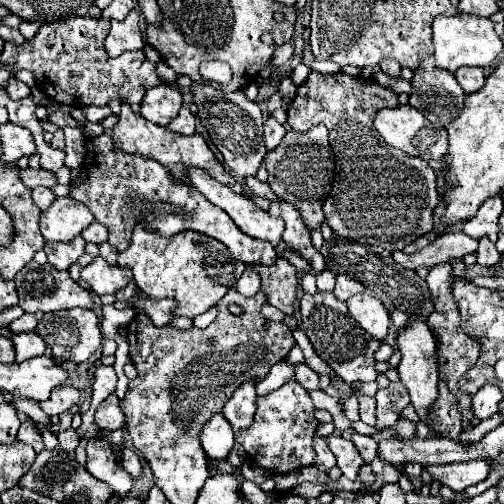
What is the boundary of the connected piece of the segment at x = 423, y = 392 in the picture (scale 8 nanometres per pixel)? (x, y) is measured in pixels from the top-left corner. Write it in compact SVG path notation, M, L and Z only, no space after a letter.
M413 320L407 328L403 328L397 336L397 348L401 352L401 362L397 366L401 384L409 390L411 396L411 404L417 410L417 416L429 424L429 412L431 406L435 404L435 400L439 398L439 388L437 388L437 380L439 380L439 370L437 370L437 340L431 334L427 324L421 324L421 320Z

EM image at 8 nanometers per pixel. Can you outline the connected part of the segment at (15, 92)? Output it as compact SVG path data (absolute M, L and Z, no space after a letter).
M9 78L7 94L9 94L13 100L23 100L23 98L29 98L29 96L31 96L31 88L29 88L27 84L19 82L17 78Z

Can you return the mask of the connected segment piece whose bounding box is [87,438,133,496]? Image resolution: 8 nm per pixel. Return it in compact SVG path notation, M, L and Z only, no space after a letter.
M103 438L87 440L87 472L97 480L109 484L115 494L127 494L133 486L133 476L123 470L119 464L115 450Z

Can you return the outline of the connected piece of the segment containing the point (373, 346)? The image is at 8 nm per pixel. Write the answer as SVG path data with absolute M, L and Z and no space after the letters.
M317 292L317 294L303 294L299 298L299 314L301 314L301 328L309 336L315 352L321 360L325 360L339 378L347 384L367 384L375 382L375 352L379 350L381 342L369 336L349 314L347 304L335 298L333 292Z

